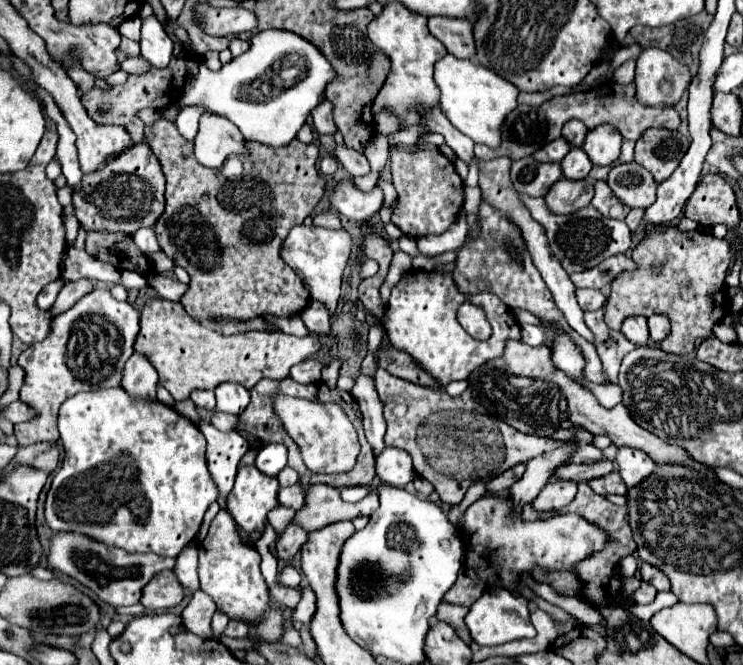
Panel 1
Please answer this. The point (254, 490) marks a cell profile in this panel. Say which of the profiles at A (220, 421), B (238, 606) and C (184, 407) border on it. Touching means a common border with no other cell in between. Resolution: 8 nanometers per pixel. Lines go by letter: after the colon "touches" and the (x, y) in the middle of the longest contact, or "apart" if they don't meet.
A: apart
B: touches (232, 517)
C: apart

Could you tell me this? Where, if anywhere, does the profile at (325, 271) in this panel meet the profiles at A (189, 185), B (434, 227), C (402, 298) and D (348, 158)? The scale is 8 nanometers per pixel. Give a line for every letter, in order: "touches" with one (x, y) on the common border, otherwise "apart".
A: touches (291, 266)
B: apart
C: apart
D: apart

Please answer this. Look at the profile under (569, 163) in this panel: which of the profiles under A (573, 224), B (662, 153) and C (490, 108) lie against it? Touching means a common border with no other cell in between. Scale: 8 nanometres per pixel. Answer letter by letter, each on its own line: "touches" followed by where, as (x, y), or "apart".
A: apart
B: apart
C: apart

